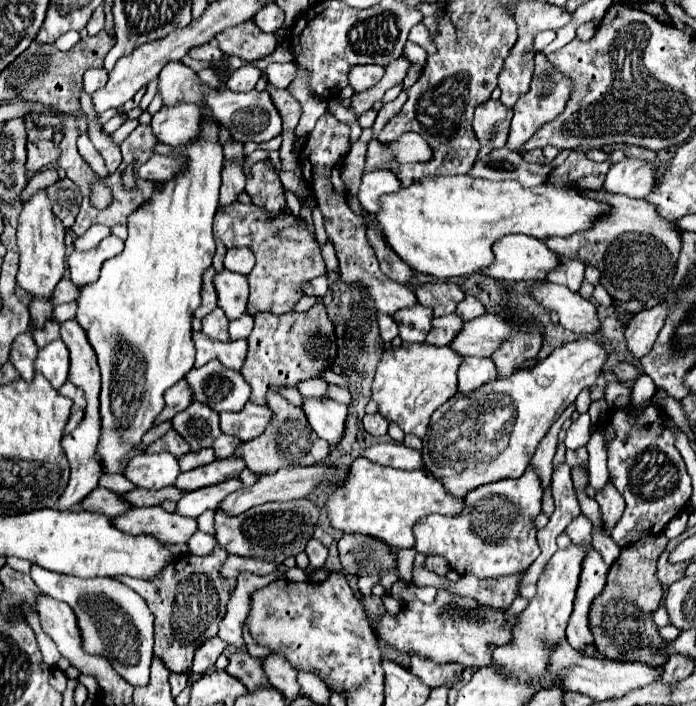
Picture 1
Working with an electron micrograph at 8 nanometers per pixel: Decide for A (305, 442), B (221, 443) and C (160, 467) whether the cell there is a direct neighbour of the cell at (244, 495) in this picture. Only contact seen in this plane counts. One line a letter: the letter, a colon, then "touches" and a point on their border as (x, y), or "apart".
A: touches (289, 467)
B: apart
C: apart

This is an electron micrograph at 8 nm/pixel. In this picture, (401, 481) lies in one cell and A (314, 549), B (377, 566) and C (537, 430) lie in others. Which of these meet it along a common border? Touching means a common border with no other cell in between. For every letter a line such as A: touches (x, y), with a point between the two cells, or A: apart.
A: apart
B: touches (371, 538)
C: touches (442, 484)

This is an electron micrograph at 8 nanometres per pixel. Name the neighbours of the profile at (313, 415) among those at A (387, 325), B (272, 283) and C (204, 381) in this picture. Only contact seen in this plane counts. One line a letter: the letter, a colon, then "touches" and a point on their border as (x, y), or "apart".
A: apart
B: apart
C: apart

